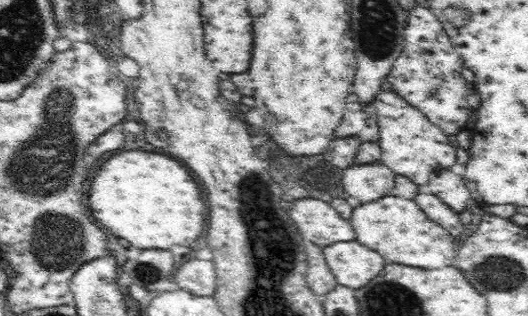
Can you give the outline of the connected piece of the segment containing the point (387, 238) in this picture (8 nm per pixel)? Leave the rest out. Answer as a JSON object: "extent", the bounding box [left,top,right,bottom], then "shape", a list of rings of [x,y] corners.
{"extent":[350,194,456,269],"shape":[[[388,194],[376,201],[360,203],[352,215],[350,223],[355,240],[384,257],[386,264],[402,263],[410,267],[436,269],[452,265],[456,239],[439,223],[432,221],[412,199],[404,199]]]}

